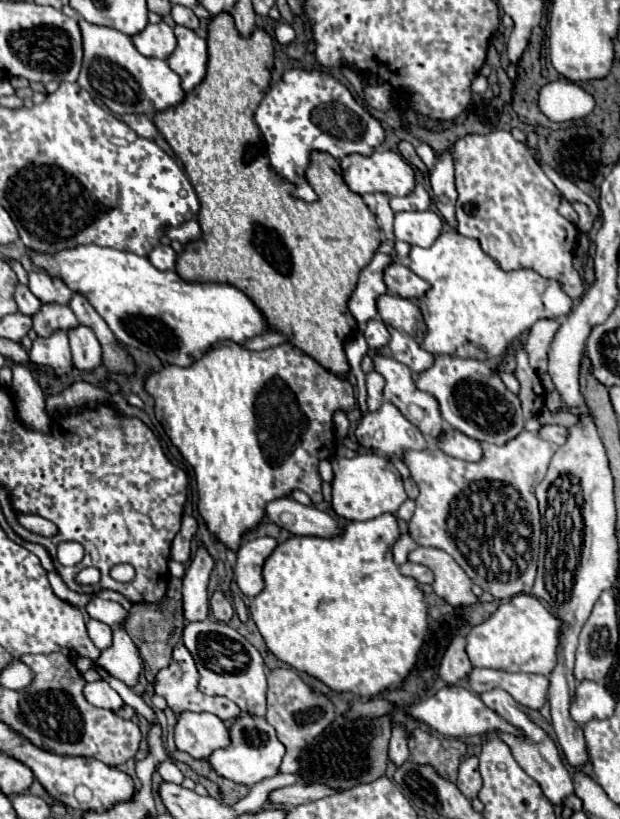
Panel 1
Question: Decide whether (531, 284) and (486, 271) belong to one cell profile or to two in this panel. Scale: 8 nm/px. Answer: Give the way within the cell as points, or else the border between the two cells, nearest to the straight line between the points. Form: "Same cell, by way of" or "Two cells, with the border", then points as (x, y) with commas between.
Same cell, by way of (505, 290)

